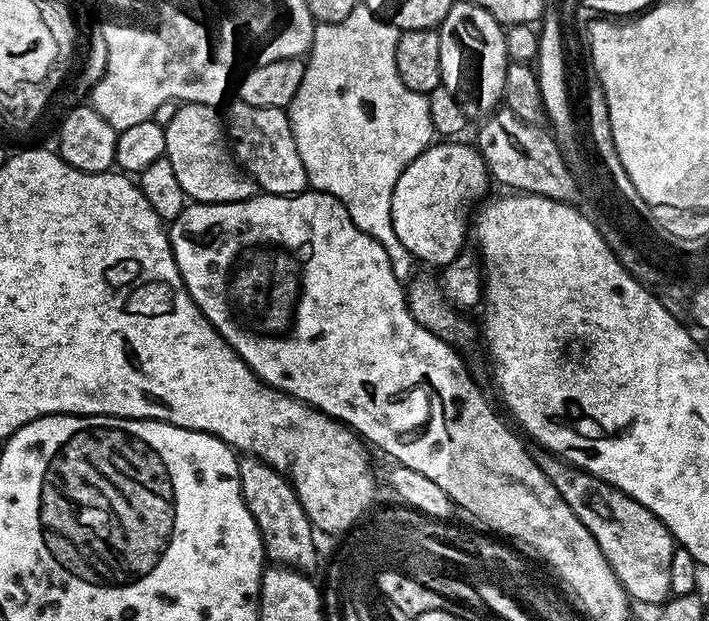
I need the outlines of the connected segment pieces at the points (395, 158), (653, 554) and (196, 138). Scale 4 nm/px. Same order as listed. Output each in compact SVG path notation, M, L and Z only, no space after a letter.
M363 3L354 10L350 10L350 14L346 14L346 18L342 18L340 22L317 23L316 32L312 35L310 55L307 57L304 66L302 86L298 86L298 94L294 94L292 103L288 105L286 111L288 120L292 123L294 142L298 146L298 158L302 158L302 166L306 170L306 178L309 185L317 192L325 192L342 201L350 214L354 227L362 230L368 236L372 236L374 242L378 242L383 246L386 250L386 258L390 258L390 266L394 270L394 274L401 282L404 282L413 275L414 269L412 269L412 266L414 266L414 259L407 252L406 247L402 246L402 243L398 242L398 238L395 237L393 223L390 218L391 194L394 193L394 184L398 181L398 176L406 169L407 164L413 162L414 158L417 158L424 148L433 143L434 131L431 124L427 95L423 92L410 90L410 86L406 86L406 82L402 82L402 78L398 78L396 43L399 37L400 32L396 27L374 15Z
M544 454L538 460L544 476L550 478L550 482L562 494L566 506L574 510L574 514L590 530L590 534L598 542L598 546L604 551L604 557L610 562L614 574L622 582L622 586L628 592L633 601L641 600L644 604L663 605L670 596L670 558L674 554L677 545L674 538L668 533L668 527L646 506L642 506L634 498L630 498L622 490L610 486L604 480L600 480L594 474L583 472L572 464L565 464L558 456Z
M181 103L180 108L169 120L166 120L164 133L166 134L166 155L170 166L174 166L174 175L182 185L185 197L198 204L229 204L242 202L257 195L256 181L236 163L232 155L225 117L221 109L214 104Z

